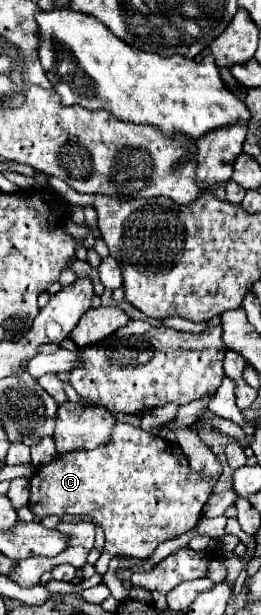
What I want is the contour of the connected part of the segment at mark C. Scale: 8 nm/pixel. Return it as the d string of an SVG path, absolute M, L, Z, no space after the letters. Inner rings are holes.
M118 424L112 434L110 446L98 450L76 450L58 454L48 466L42 466L30 478L30 500L28 508L34 516L94 516L96 524L104 526L106 532L106 548L110 548L110 556L128 554L134 558L148 558L154 554L158 544L178 538L196 528L202 518L202 508L210 498L218 476L206 478L190 470L190 466L182 466L172 454L172 444L160 436L148 434L144 430L132 428L130 424Z

